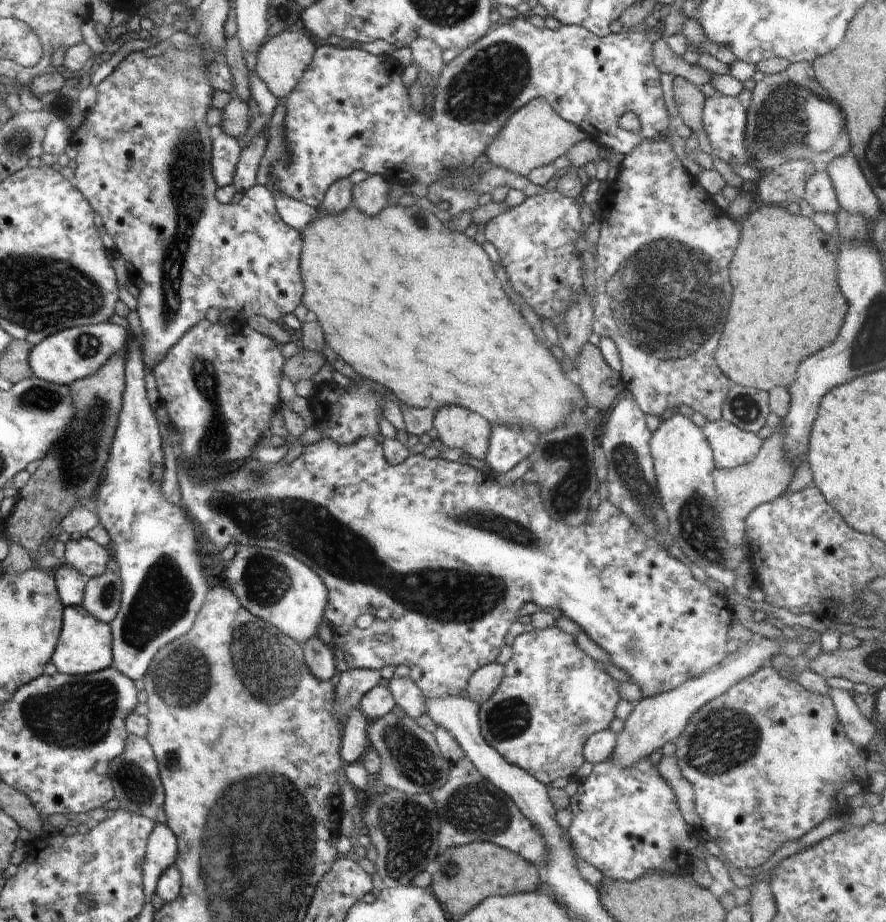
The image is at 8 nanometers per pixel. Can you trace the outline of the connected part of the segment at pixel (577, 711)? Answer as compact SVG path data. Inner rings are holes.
M556 625L552 628L545 628L544 630L533 629L529 633L519 634L514 642L511 644L512 657L503 665L505 673L492 696L481 704L479 707L479 725L481 726L481 734L484 740L492 747L498 754L506 759L511 765L517 766L526 772L529 772L538 782L549 787L556 778L573 777L578 769L586 761L583 755L583 748L585 742L592 736L592 734L608 729L610 722L615 718L614 706L621 699L617 691L617 682L615 679L606 674L601 668L601 663L584 653L574 636L565 633Z

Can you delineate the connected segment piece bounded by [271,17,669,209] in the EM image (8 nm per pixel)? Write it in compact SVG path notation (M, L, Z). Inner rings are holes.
M526 17L514 18L510 24L490 30L444 65L431 99L430 116L412 107L409 88L402 81L405 67L392 55L373 55L354 47L318 46L312 62L287 96L284 134L290 156L274 163L271 181L280 195L303 202L313 209L322 204L327 188L333 182L350 176L356 170L380 175L390 182L410 181L426 189L438 181L449 167L472 169L472 164L486 154L512 113L532 99L547 100L564 120L579 126L590 140L600 147L611 149L616 155L627 155L640 139L666 140L669 114L660 84L662 73L654 64L653 42L646 35L644 31L621 31L599 37L581 26L561 24L552 30L534 26ZM627 112L638 116L642 126L640 133L618 125L618 118Z

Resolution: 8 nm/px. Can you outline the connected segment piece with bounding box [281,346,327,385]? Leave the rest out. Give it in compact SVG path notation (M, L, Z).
M300 346L300 350L295 356L285 359L281 372L295 385L300 380L312 378L326 362L327 360L322 354L308 351Z

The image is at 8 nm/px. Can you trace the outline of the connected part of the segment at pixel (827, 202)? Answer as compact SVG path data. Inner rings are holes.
M818 168L805 184L804 199L811 204L816 212L822 211L835 214L839 207L832 177L826 171Z

